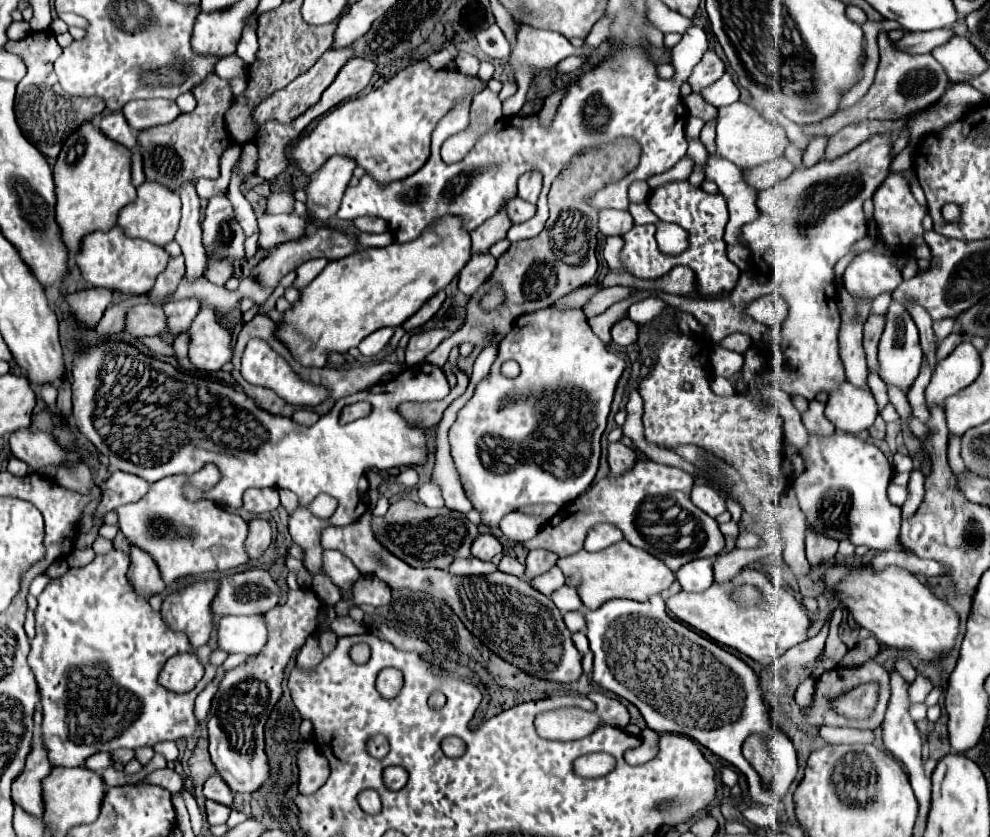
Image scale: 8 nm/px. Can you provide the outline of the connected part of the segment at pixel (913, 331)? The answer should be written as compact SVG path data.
M894 299L884 317L886 317L886 327L884 327L884 333L880 339L880 347L878 347L880 377L884 379L884 383L892 383L892 385L900 387L902 391L906 391L918 377L920 363L922 363L922 347L918 341L918 327L912 321L906 307Z

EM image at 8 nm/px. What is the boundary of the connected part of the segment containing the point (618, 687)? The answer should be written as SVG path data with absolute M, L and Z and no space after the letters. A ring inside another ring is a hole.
M660 595L644 603L636 601L632 611L636 615L626 615L626 603L620 609L618 599L608 601L608 607L602 605L598 611L582 609L582 613L588 623L586 637L594 653L592 675L602 689L634 703L652 731L686 735L726 759L746 777L750 797L764 811L768 806L783 810L784 793L798 769L796 751L786 735L770 725L760 681L742 659L684 623L670 619ZM748 735L762 735L768 743L768 751L776 761L776 773L770 781L760 779L742 757L742 743Z

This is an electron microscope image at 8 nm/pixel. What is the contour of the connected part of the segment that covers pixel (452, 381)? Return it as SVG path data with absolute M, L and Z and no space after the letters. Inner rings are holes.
M454 347L449 354L448 361L442 367L450 387L454 387L457 383L456 376L452 372L452 369L457 366L457 359L459 357L459 347Z

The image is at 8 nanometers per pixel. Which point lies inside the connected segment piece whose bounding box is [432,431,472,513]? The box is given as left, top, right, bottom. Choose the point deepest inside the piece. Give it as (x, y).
(445, 475)

